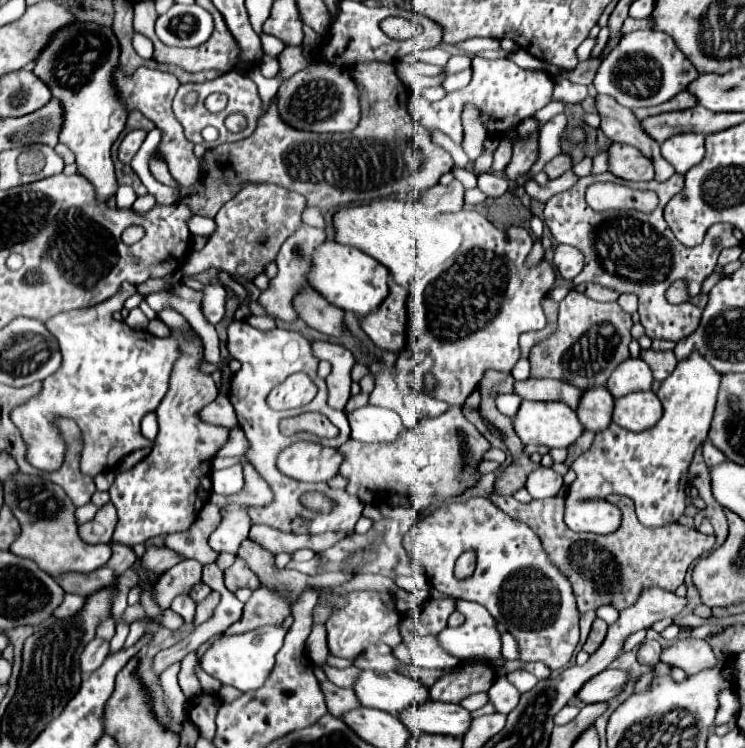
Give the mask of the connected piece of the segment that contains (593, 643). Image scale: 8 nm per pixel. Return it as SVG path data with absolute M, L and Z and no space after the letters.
M595 618L593 628L591 628L591 634L589 634L587 642L583 644L583 650L585 650L587 654L593 654L593 652L601 646L601 642L605 640L605 634L607 634L607 624L605 624L601 618Z

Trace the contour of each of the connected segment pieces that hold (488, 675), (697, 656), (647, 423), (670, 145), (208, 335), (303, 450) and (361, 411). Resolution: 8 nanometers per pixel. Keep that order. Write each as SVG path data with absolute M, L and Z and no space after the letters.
M475 662L457 664L457 666L445 668L441 672L443 674L429 688L431 700L455 702L455 704L459 704L469 694L487 692L497 678L497 672L495 672L493 666L475 664Z
M685 638L673 644L671 648L663 650L661 660L683 668L687 674L697 674L699 670L711 668L713 664L719 662L715 652L705 640L691 640L691 638Z
M633 392L615 400L613 422L631 432L653 428L663 414L661 400L655 392Z
M679 134L661 144L663 158L675 168L677 174L685 176L705 156L705 136L702 134Z
M177 286L167 292L149 294L145 298L145 302L155 312L159 312L163 306L171 306L173 310L183 314L185 320L191 324L191 328L201 336L203 346L205 346L205 358L217 366L219 364L219 338L217 338L215 326L209 324L201 312L201 300L203 300L203 292L191 290L187 286Z
M293 442L281 450L277 458L277 468L299 482L329 482L337 476L337 466L341 464L341 454L335 448L318 447L318 443Z
M363 406L349 416L351 438L367 444L395 442L403 432L403 424L397 412L381 406Z

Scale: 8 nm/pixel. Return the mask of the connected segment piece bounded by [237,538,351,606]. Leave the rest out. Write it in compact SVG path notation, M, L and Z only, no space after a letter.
M245 540L237 552L237 556L257 574L261 586L273 588L279 592L279 596L287 598L289 606L297 604L301 598L301 592L309 586L319 586L319 584L345 584L349 582L351 576L333 572L333 574L321 574L321 576L307 576L297 570L289 568L277 568L275 566L275 554L269 550L263 550L261 544L253 540Z

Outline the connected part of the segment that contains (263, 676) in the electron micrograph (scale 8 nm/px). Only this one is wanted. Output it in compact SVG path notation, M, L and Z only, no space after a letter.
M261 626L261 630L251 630L245 634L237 634L237 636L221 636L201 658L201 666L203 670L217 678L223 684L235 686L241 692L249 692L249 690L257 690L263 686L263 682L267 680L267 676L271 674L273 666L275 666L275 654L281 650L283 646L283 638L285 638L287 630L283 626Z

